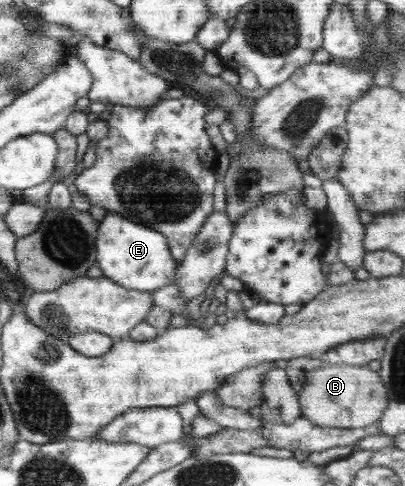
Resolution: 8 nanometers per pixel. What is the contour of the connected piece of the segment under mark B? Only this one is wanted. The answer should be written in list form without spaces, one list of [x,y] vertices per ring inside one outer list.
[[[328,364],[308,372],[306,383],[300,385],[301,417],[322,427],[354,429],[376,424],[388,407],[388,401],[379,373],[367,365]]]

